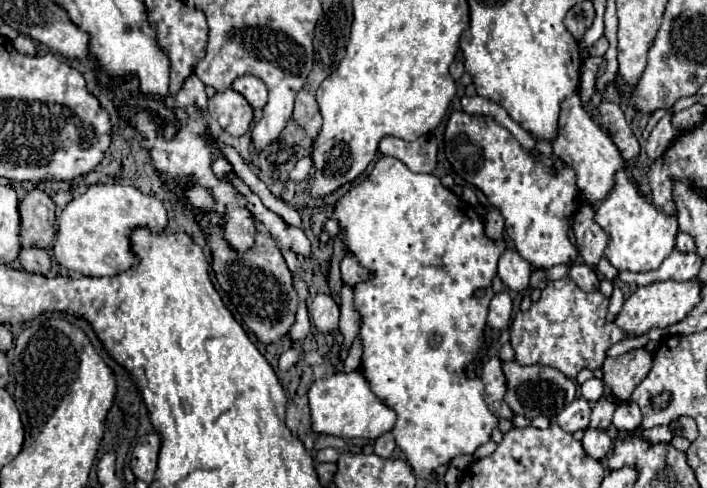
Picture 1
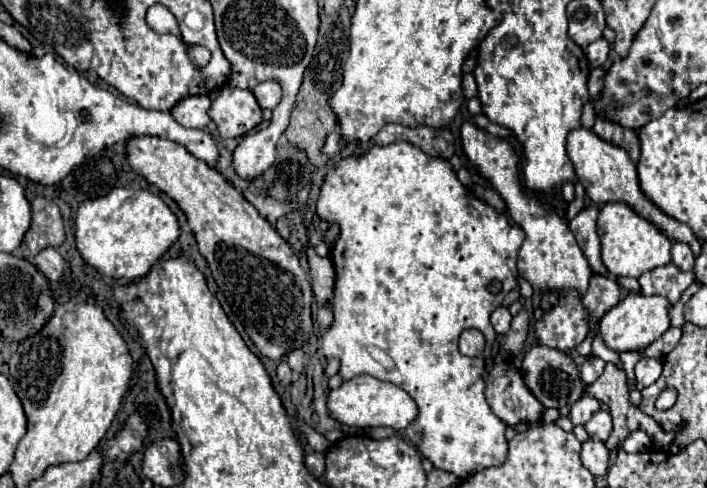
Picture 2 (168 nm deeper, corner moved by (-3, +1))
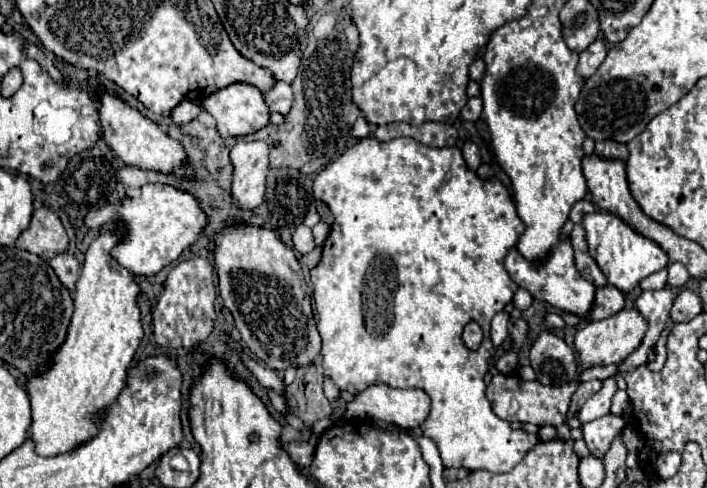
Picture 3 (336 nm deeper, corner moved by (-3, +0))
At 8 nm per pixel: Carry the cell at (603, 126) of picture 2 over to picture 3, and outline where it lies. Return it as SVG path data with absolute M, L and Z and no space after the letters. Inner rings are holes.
M597 140L595 142L595 154L603 156L603 158L619 158L623 162L629 158L627 144L621 144L615 140Z

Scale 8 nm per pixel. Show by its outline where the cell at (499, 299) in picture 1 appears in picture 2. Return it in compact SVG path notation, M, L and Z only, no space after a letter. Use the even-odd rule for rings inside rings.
M507 307L495 309L493 315L491 315L491 323L493 323L497 335L505 335L509 331L509 327L511 327L511 313L507 311Z

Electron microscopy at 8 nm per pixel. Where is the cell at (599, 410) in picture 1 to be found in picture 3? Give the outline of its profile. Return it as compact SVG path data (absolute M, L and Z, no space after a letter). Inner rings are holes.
M607 414L603 418L583 424L583 440L587 442L593 456L603 458L611 446L611 440L615 438L615 434L619 434L623 428L625 428L625 422L621 416Z

